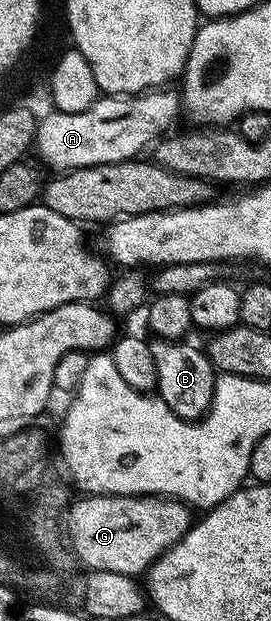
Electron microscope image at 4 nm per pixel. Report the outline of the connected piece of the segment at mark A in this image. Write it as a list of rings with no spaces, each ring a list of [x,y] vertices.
[[[157,88],[146,90],[143,94],[113,94],[111,96],[101,96],[96,99],[95,104],[86,112],[70,112],[62,114],[51,112],[45,118],[39,119],[34,135],[34,150],[40,153],[39,161],[45,167],[49,166],[49,171],[63,172],[66,170],[77,170],[87,166],[97,166],[98,164],[114,164],[115,162],[131,162],[144,149],[151,147],[161,136],[167,135],[173,129],[176,117],[182,114],[182,98],[176,94],[172,88]]]

